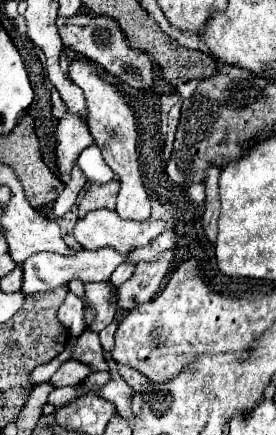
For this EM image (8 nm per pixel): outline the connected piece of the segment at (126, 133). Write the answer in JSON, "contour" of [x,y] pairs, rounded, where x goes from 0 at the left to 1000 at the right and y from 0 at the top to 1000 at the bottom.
{"contour":[[[319,138],[261,143],[246,175],[275,198],[297,202],[304,225],[312,225],[312,244],[319,244],[312,280],[319,280],[326,308],[341,313],[348,336],[370,345],[377,372],[413,391],[413,400],[435,414],[420,487],[457,506],[529,506],[543,497],[543,460],[536,460],[514,405],[500,395],[500,382],[507,382],[500,377],[500,345],[493,345],[500,299],[493,299],[486,253],[478,253],[478,239],[457,221],[457,211],[442,211],[428,198],[413,198],[384,179],[370,179],[355,170],[348,152]]]}

